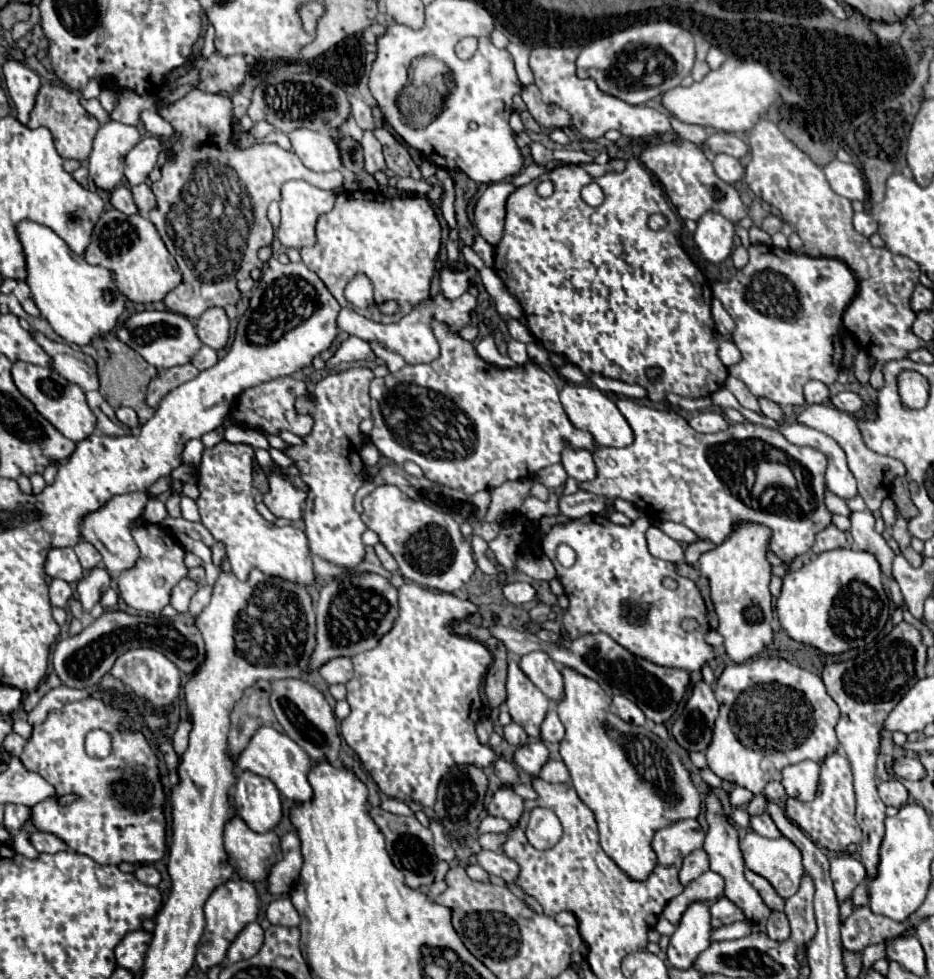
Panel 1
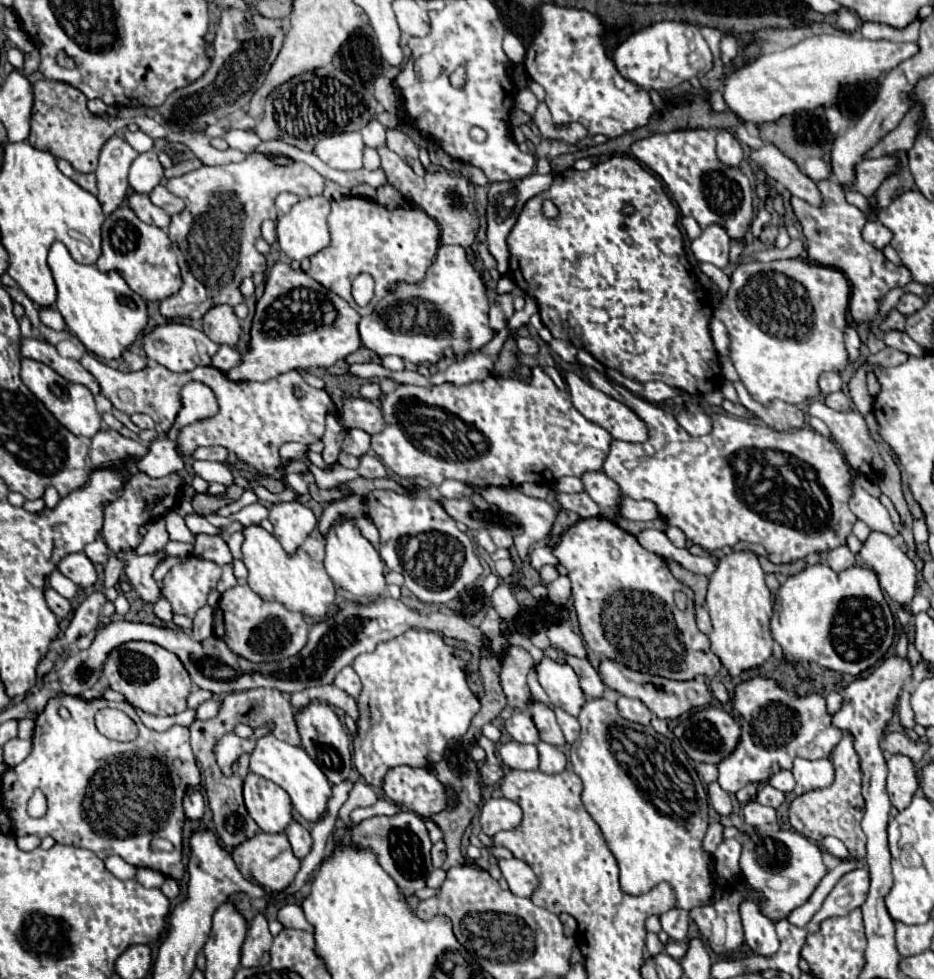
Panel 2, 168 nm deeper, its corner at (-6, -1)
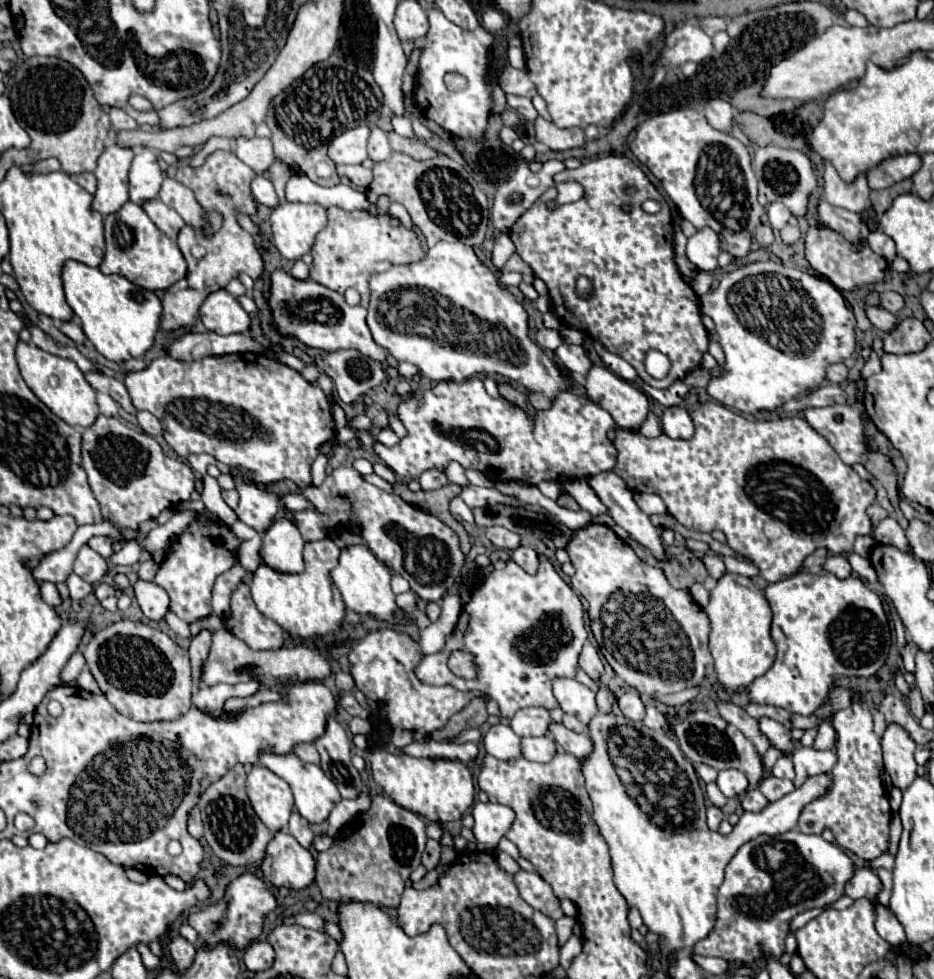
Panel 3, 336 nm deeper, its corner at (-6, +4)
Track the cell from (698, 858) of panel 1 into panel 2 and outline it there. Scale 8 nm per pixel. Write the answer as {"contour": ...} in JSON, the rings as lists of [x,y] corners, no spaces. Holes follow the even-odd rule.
{"contour":[[[709,823],[709,829],[707,829],[707,835],[703,839],[703,847],[705,851],[713,853],[717,849],[717,845],[721,843],[723,839],[723,825],[721,823]]]}

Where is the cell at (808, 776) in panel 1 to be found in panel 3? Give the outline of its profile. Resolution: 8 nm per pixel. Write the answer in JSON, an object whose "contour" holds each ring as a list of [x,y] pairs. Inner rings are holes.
{"contour":[[[797,748],[793,752],[793,764],[795,764],[795,786],[801,786],[807,778],[827,774],[837,764],[837,754],[833,750],[813,750],[813,748]]]}

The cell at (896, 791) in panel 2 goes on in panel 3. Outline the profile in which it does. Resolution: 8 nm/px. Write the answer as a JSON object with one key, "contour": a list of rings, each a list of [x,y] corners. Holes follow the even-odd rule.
{"contour":[[[891,724],[887,726],[881,738],[881,746],[883,746],[883,766],[889,772],[893,786],[905,792],[917,778],[917,762],[913,758],[917,744],[903,728]]]}

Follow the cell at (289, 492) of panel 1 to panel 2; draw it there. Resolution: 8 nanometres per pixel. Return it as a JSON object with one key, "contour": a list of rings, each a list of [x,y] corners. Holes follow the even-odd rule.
{"contour":[[[297,501],[273,505],[269,511],[269,521],[273,523],[273,537],[289,555],[293,555],[297,547],[317,527],[313,511],[309,511]]]}

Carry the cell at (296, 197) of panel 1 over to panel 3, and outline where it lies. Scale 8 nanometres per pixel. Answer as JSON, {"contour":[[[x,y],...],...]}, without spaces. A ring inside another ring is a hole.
{"contour":[[[283,204],[271,214],[273,244],[287,260],[299,260],[325,228],[327,210],[319,204]]]}

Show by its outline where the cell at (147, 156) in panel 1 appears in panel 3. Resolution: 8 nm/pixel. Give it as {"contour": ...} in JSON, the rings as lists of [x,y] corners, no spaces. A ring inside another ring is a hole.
{"contour":[[[143,148],[133,158],[129,170],[129,196],[131,202],[143,204],[151,198],[157,198],[157,192],[163,182],[163,172],[157,162],[157,154],[151,148]]]}

